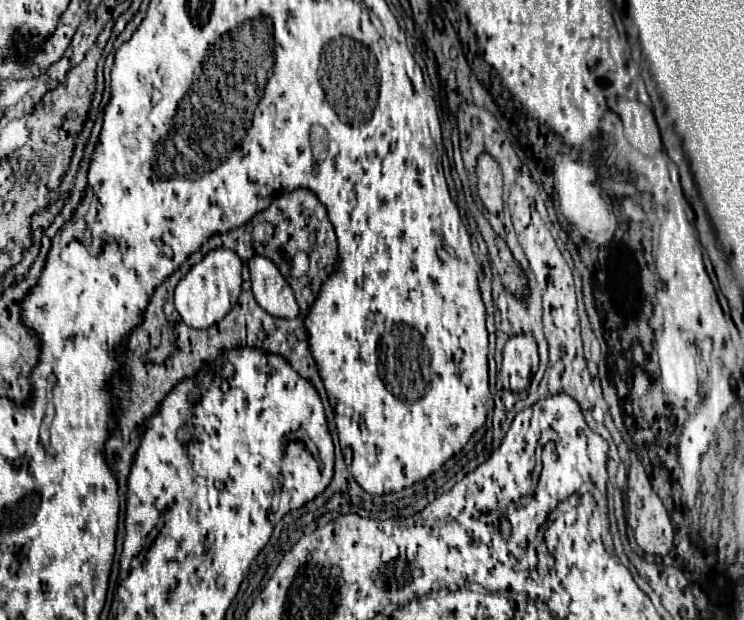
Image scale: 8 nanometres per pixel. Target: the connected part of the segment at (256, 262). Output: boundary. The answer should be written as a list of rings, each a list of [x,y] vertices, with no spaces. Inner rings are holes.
[[[253,257],[253,261],[249,261],[249,269],[253,295],[267,313],[288,319],[299,316],[299,308],[291,287],[269,259]]]

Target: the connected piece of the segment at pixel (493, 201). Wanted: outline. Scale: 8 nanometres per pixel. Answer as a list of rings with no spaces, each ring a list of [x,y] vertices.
[[[479,155],[477,161],[477,187],[479,187],[479,197],[483,205],[487,207],[489,213],[499,213],[503,209],[503,199],[501,199],[501,171],[497,167],[497,161],[491,155]]]

